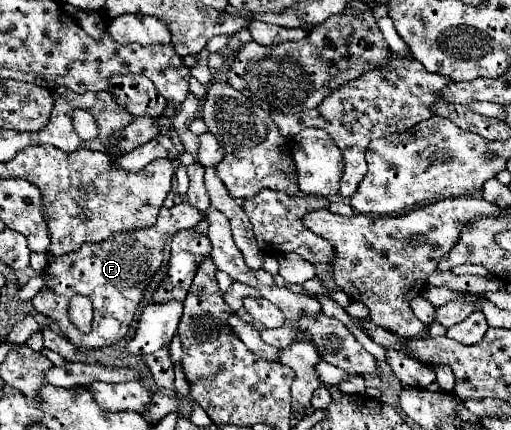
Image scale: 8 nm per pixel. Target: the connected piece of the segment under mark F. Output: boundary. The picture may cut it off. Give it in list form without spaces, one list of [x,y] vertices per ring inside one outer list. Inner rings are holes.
[[[179,203],[171,209],[163,207],[157,223],[151,227],[143,227],[139,231],[123,231],[123,235],[111,235],[111,239],[103,239],[103,243],[83,243],[79,251],[55,257],[47,269],[47,283],[31,299],[35,311],[57,323],[61,333],[69,339],[69,343],[73,343],[77,351],[115,345],[119,339],[127,337],[131,321],[135,319],[135,313],[143,301],[145,289],[153,273],[163,263],[163,247],[167,243],[167,237],[175,235],[177,231],[195,227],[195,223],[199,223],[201,219],[201,213],[189,203]],[[75,295],[85,295],[93,303],[95,317],[93,331],[89,335],[79,333],[67,317],[69,299]]]

